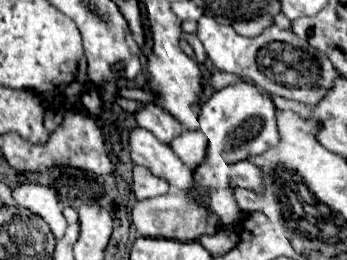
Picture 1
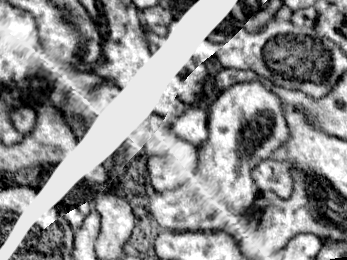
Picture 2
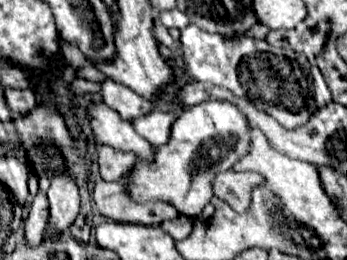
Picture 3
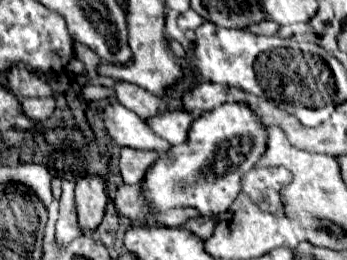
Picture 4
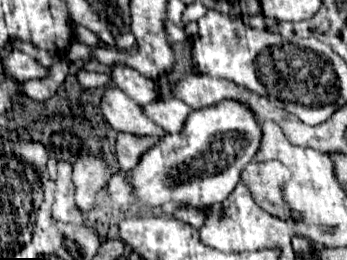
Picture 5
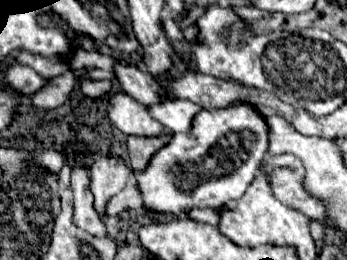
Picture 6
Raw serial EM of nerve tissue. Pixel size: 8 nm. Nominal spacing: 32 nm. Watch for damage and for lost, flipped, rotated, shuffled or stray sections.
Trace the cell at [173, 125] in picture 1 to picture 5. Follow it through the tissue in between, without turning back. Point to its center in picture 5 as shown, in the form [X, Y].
[142, 91]

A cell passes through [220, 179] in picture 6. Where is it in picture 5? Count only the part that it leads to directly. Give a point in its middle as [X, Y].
[199, 167]

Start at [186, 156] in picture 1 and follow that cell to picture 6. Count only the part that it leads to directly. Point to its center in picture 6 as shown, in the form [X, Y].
[178, 115]

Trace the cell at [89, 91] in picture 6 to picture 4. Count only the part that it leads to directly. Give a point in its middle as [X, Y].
[90, 93]

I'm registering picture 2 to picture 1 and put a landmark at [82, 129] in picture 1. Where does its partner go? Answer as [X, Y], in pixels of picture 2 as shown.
[56, 127]

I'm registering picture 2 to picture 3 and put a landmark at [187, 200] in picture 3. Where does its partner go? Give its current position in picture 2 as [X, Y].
[235, 195]

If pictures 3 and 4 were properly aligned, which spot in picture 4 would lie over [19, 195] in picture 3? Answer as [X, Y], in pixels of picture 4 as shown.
[43, 204]

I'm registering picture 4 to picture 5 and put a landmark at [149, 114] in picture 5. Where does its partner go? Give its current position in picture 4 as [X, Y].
[150, 125]

